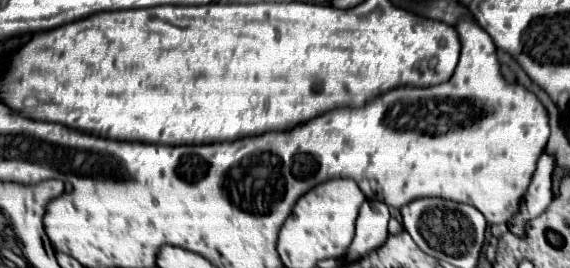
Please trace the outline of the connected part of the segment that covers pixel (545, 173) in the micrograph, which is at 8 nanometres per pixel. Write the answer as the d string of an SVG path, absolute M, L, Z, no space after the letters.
M542 155L534 169L530 189L526 191L526 197L522 197L522 209L518 209L518 217L514 217L514 221L508 221L510 233L524 237L528 221L540 216L540 213L546 211L546 207L550 205L550 201L552 201L552 169L554 169L554 157Z

